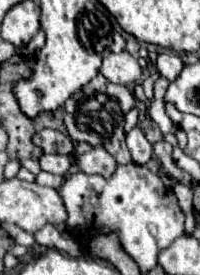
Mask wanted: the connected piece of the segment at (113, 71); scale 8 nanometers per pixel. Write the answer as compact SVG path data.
M121 51L121 53L111 53L103 59L101 73L111 83L131 85L141 77L141 67L133 55L129 55L127 51Z

